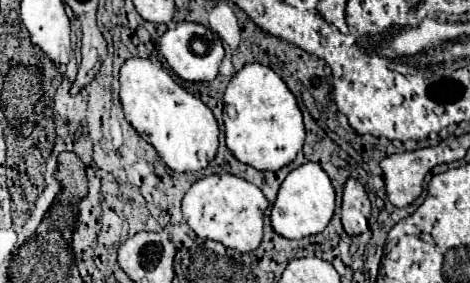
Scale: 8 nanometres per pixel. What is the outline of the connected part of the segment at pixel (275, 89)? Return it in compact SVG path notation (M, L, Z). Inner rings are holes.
M259 63L245 65L229 81L223 101L237 109L235 119L225 119L225 143L237 161L257 171L279 171L297 157L305 141L303 115L297 99L273 69Z

